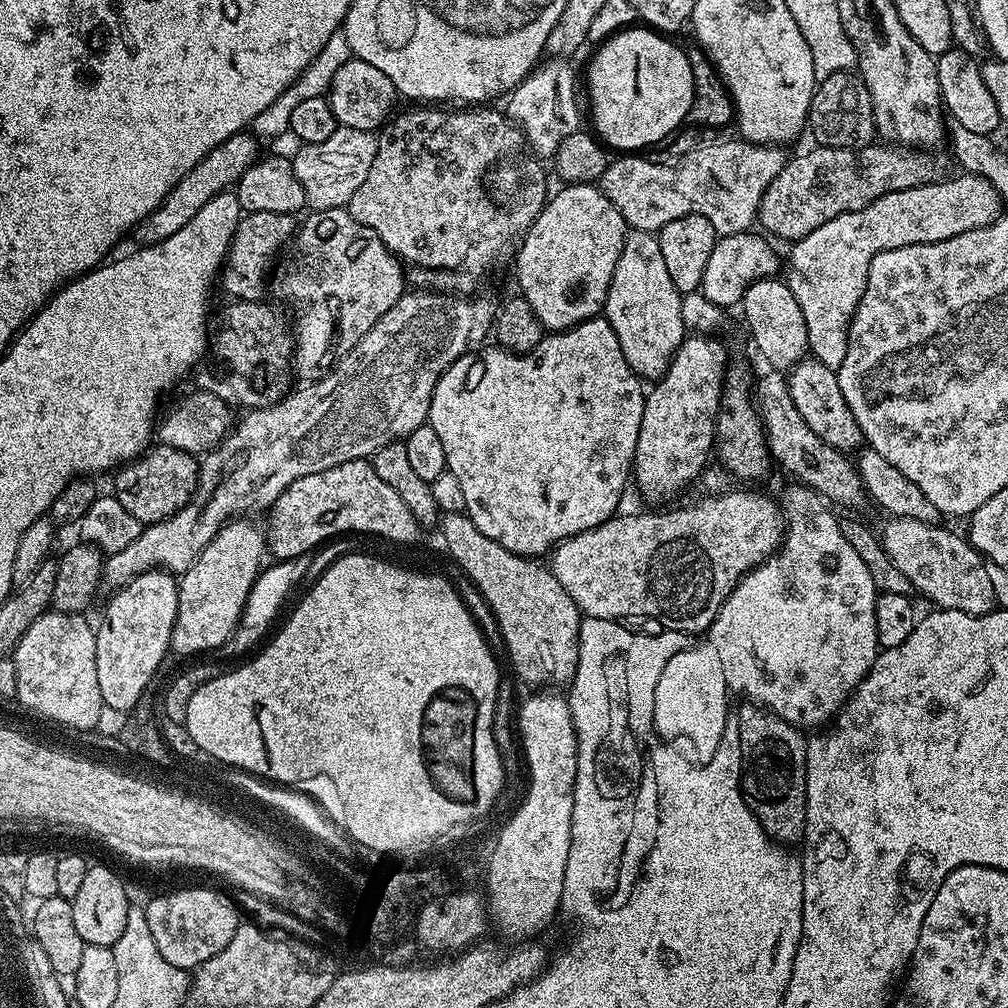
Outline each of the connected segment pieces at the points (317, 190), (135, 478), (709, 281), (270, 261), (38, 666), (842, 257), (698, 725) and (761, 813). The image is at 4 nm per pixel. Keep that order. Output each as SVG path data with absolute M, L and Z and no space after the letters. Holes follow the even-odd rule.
M338 126L326 142L305 144L297 147L296 156L291 157L294 174L302 182L302 190L308 199L309 209L321 212L331 208L347 208L350 198L354 198L358 186L366 182L366 174L374 163L376 136L366 130Z
M156 442L143 454L137 456L135 460L129 460L115 473L115 476L114 495L116 500L122 502L126 511L134 514L134 518L138 518L141 525L147 526L170 518L175 512L182 510L182 506L188 504L189 500L192 499L193 492L196 491L196 479L200 476L200 460L191 452L183 452L174 446L166 446Z
M749 230L730 234L717 239L710 250L710 259L706 262L706 270L702 273L702 282L698 291L717 305L728 310L731 304L739 305L744 299L744 292L756 280L771 280L781 271L782 260L772 253L769 241L763 235L755 236L755 231Z
M269 212L241 215L240 225L236 227L232 245L228 247L228 256L224 259L223 269L218 276L219 287L224 287L236 300L263 301L270 284L270 273L282 249L295 236L297 227L298 220L295 215Z
M49 610L22 634L14 653L18 674L15 699L56 724L92 730L105 706L102 690L98 690L96 628L88 625L86 617L79 612Z
M971 174L959 175L953 180L941 178L934 184L882 194L882 198L870 202L870 206L862 210L830 218L826 226L810 230L810 234L789 247L792 249L788 252L788 260L786 256L786 283L790 286L790 294L798 298L813 359L839 371L846 358L852 315L866 290L870 262L874 262L878 254L898 250L898 246L942 242L966 234L966 230L990 226L1002 215L1006 205L989 180Z
M703 642L689 646L662 670L658 686L654 690L654 726L661 737L688 736L691 732L713 732L713 737L724 734L724 711L728 708L730 693L721 679L720 664L716 656ZM697 646L697 648L696 648Z
M751 702L741 703L740 717L735 717L740 735L740 790L748 808L758 818L769 838L781 846L799 845L806 826L806 750L808 740L801 729L795 728L769 708Z

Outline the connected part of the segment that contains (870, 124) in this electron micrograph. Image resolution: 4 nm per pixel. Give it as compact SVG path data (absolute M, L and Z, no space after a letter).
M855 71L830 74L817 83L806 128L809 133L812 131L816 139L813 141L822 148L865 148L877 139L870 90Z

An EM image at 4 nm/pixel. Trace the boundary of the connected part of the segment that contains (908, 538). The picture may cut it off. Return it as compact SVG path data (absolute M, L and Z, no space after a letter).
M894 516L885 521L878 537L886 554L890 554L890 562L910 578L917 593L933 600L936 608L962 610L962 614L981 616L997 607L985 557L961 533L959 536L940 524L914 522L914 518Z

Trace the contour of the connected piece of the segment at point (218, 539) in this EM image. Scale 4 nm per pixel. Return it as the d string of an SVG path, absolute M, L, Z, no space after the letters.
M252 518L229 520L212 539L210 546L202 550L194 566L179 577L178 614L172 631L173 653L192 656L195 652L208 652L211 648L220 650L232 637L266 557L265 529L256 528L255 522L248 519Z

